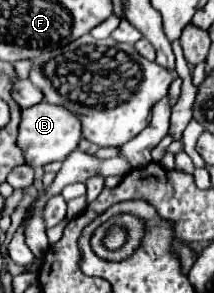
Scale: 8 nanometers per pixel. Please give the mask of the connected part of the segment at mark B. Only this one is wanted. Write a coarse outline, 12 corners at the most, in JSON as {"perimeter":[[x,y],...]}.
{"perimeter":[[61,105],[21,109],[17,145],[29,167],[65,161],[81,123]]}

